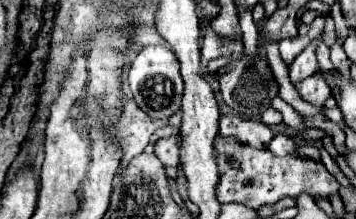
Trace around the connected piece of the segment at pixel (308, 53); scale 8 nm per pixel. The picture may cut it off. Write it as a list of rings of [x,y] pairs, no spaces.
[[[319,35],[317,39],[313,39],[313,41],[295,57],[295,61],[291,63],[289,75],[291,75],[291,81],[293,81],[293,83],[299,83],[301,79],[307,79],[309,75],[313,75],[313,73],[319,69],[319,67],[317,67],[317,57],[315,57],[315,53],[317,53],[317,47],[319,47],[321,41],[323,41],[321,35]]]

